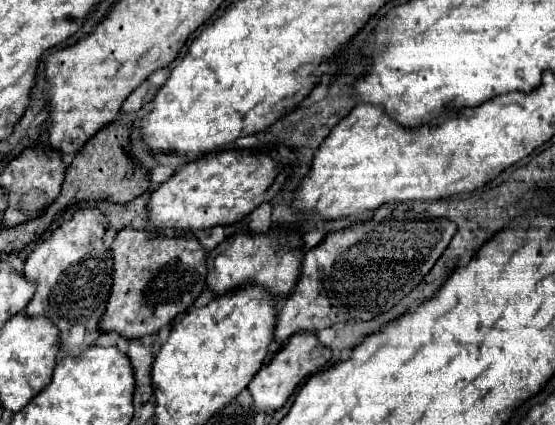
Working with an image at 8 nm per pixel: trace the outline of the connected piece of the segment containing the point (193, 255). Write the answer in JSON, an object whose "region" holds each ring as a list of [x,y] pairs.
{"region":[[[127,226],[115,236],[111,254],[113,284],[107,308],[99,320],[103,334],[117,332],[125,340],[157,334],[163,326],[171,324],[177,314],[185,312],[205,288],[207,252],[193,234],[179,238]]]}

